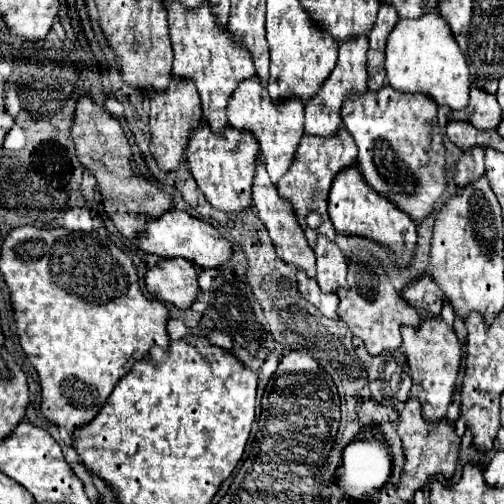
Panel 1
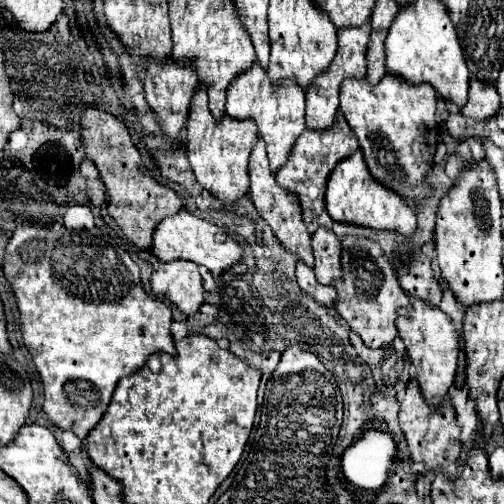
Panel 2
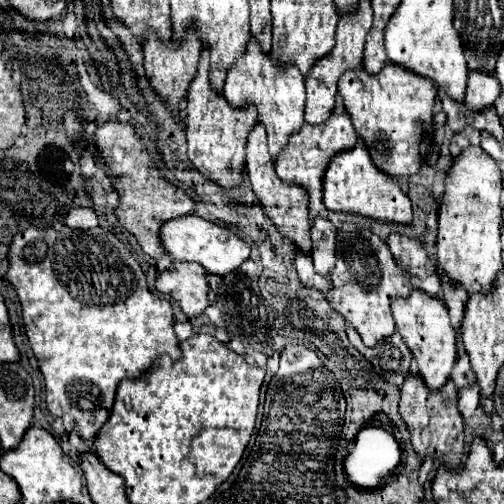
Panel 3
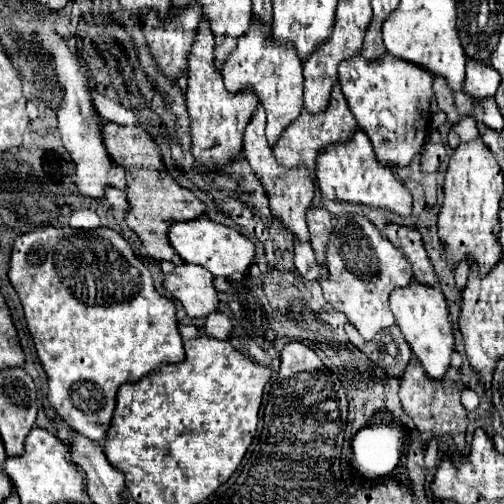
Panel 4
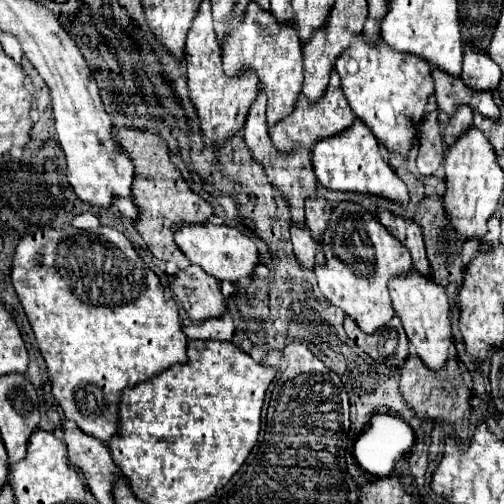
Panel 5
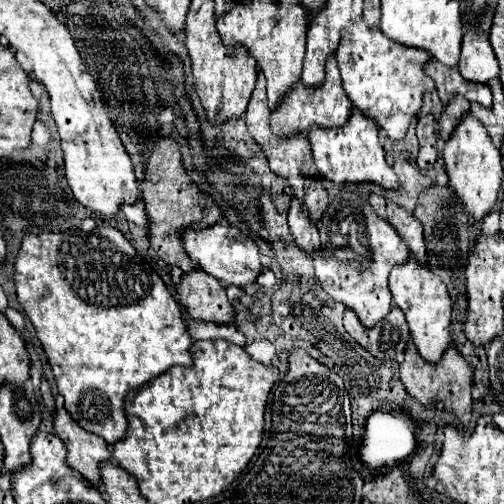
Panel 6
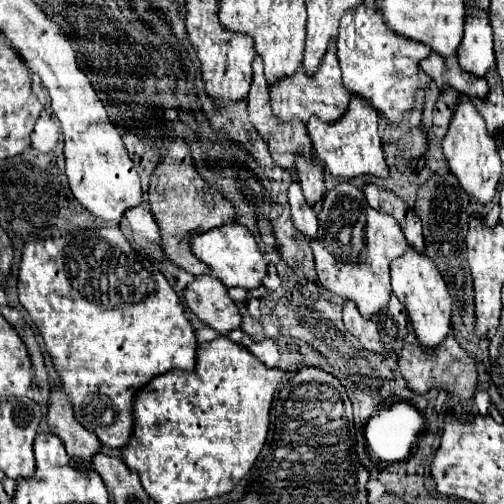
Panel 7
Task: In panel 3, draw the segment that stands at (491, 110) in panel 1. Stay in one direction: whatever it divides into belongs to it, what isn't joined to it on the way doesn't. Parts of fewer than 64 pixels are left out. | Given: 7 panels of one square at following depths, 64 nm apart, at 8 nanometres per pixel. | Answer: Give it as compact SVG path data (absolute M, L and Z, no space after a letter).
M468 72L468 88L466 88L466 104L470 110L480 110L492 106L500 96L500 84L492 72Z

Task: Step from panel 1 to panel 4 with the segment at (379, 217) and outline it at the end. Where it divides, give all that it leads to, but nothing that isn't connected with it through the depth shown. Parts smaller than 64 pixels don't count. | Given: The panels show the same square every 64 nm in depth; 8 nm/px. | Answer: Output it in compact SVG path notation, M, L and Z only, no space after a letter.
M360 128L354 132L348 144L332 144L332 148L324 148L324 152L320 152L316 158L314 172L324 198L380 206L398 214L410 214L412 196L408 188L394 176L390 168L384 168L380 160L376 160L376 152L372 152L372 144L368 144L368 138L364 132L360 132Z

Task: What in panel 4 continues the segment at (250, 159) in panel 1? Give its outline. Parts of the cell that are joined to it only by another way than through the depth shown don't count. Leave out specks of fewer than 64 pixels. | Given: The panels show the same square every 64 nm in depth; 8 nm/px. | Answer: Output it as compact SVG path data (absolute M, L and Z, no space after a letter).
M200 20L200 28L196 30L196 40L192 44L192 56L188 58L188 88L186 88L186 104L192 116L192 154L194 158L206 166L208 170L226 170L230 160L242 148L244 128L252 118L252 112L258 104L252 92L240 92L240 96L232 96L224 88L222 74L216 72L214 66L214 40L212 30L208 28L208 20Z

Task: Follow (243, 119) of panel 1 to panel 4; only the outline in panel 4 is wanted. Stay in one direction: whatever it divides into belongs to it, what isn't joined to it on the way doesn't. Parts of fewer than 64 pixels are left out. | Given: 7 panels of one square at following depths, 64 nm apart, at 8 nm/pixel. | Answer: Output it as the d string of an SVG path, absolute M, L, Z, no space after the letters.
M252 16L248 32L240 36L240 40L236 42L236 52L232 52L232 56L228 56L228 60L224 62L222 76L230 92L240 90L242 86L250 86L258 94L258 100L264 104L268 114L266 136L270 146L274 146L282 130L298 118L304 102L302 100L302 82L304 82L302 64L300 64L300 56L292 52L292 44L276 44L272 34L270 36L264 34L264 22Z

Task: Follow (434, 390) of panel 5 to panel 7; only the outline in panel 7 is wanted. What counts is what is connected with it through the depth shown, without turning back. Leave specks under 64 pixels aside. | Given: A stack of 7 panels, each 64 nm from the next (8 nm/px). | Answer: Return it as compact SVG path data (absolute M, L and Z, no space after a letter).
M410 326L410 332L404 340L404 346L402 346L402 352L398 356L398 366L400 366L400 372L404 376L404 380L408 382L408 388L414 390L414 392L428 392L430 388L438 388L438 390L448 390L452 392L454 396L460 398L460 404L466 412L472 410L472 402L474 402L474 390L476 390L476 380L478 380L478 370L476 370L476 362L472 356L466 354L466 350L456 342L454 334L448 334L436 348L432 348L432 352L428 352L428 348L424 348L418 340L416 340L416 334L412 332L412 326Z

